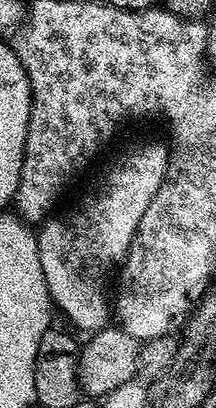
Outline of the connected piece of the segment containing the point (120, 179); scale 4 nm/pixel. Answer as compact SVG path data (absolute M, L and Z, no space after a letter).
M143 147L132 155L127 155L107 175L107 188L91 203L84 219L55 219L51 217L38 228L39 256L41 269L45 273L47 294L56 308L59 307L72 321L87 333L96 333L108 326L113 315L113 307L109 302L107 287L107 270L111 262L122 260L131 246L137 233L137 225L141 225L141 217L145 217L145 209L149 209L149 201L161 189L163 180L167 178L166 152L159 147Z

